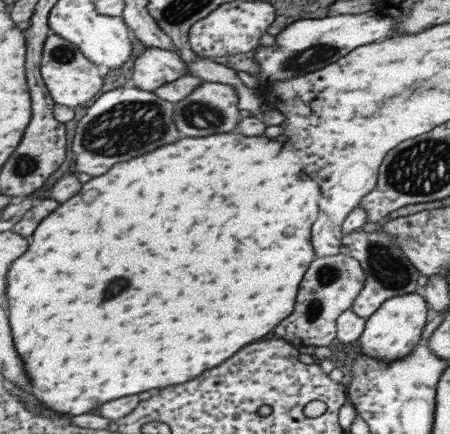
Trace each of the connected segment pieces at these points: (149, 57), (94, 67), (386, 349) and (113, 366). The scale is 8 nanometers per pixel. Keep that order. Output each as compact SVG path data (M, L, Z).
M147 47L134 60L130 84L140 90L154 93L163 84L188 74L190 72L187 70L187 63L182 61L179 52Z
M53 33L44 41L40 72L54 102L67 107L80 106L88 102L104 86L104 70L95 62L90 62L78 46Z
M420 291L388 298L371 317L367 318L363 333L358 340L358 348L354 353L360 352L386 363L404 358L415 349L416 345L423 342L421 336L427 324L428 308Z
M230 132L204 138L182 138L172 146L152 150L152 154L144 154L128 162L118 162L106 174L86 182L80 194L46 216L32 234L32 244L26 254L12 263L7 274L6 296L10 300L8 310L12 338L30 376L32 394L42 400L42 404L50 411L70 416L90 413L96 410L88 408L96 408L108 400L188 382L204 370L218 366L246 344L260 341L260 338L278 326L294 310L298 284L314 260L310 228L318 216L320 186L316 186L316 182L312 182L312 178L300 170L296 160L298 158L293 152L284 150L280 142L274 142L266 136L248 138Z

